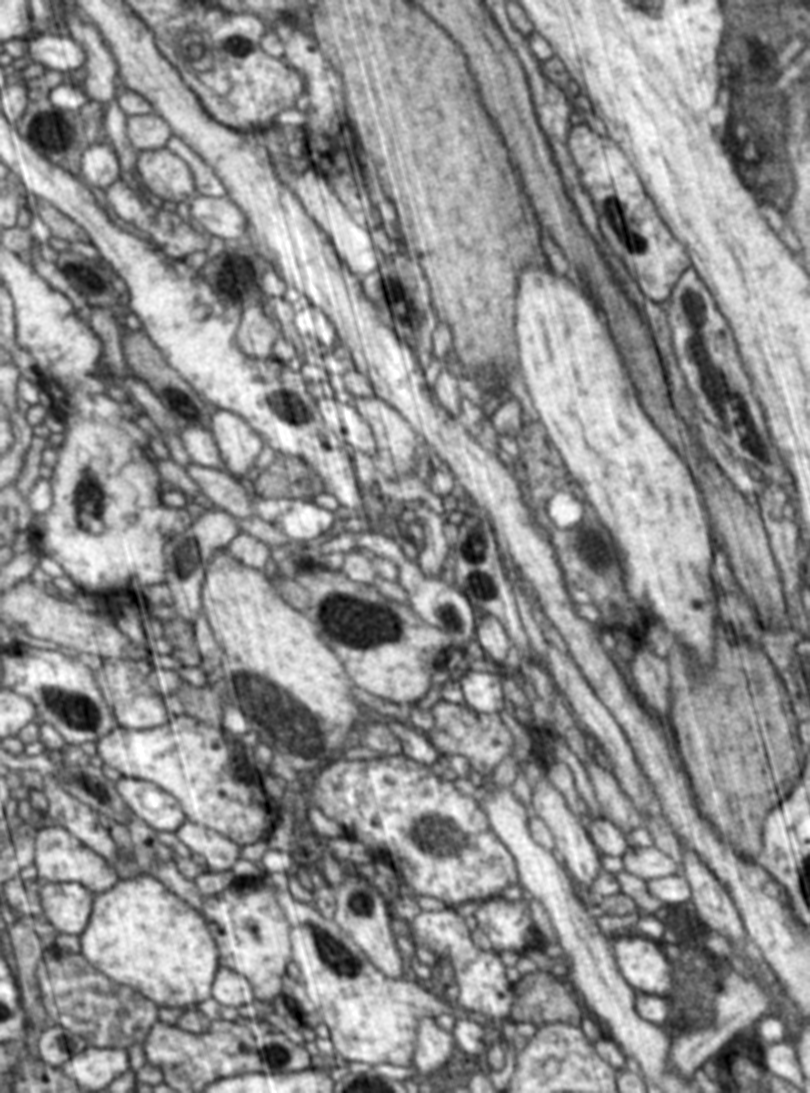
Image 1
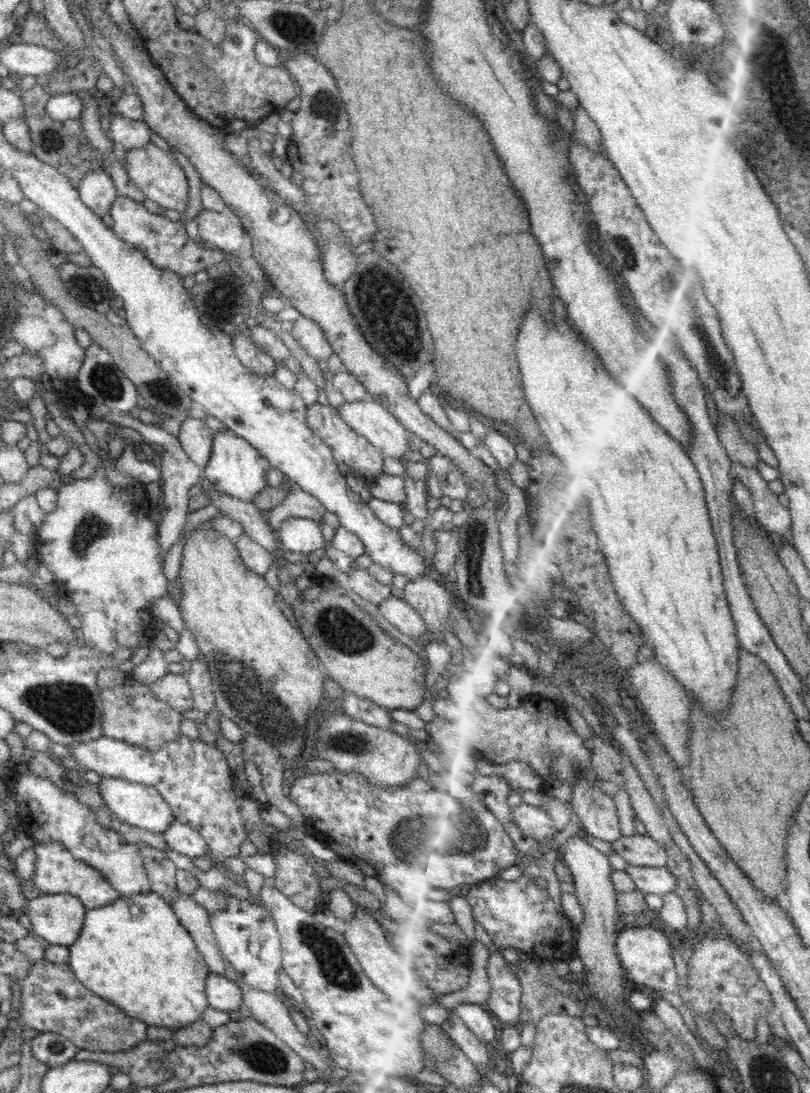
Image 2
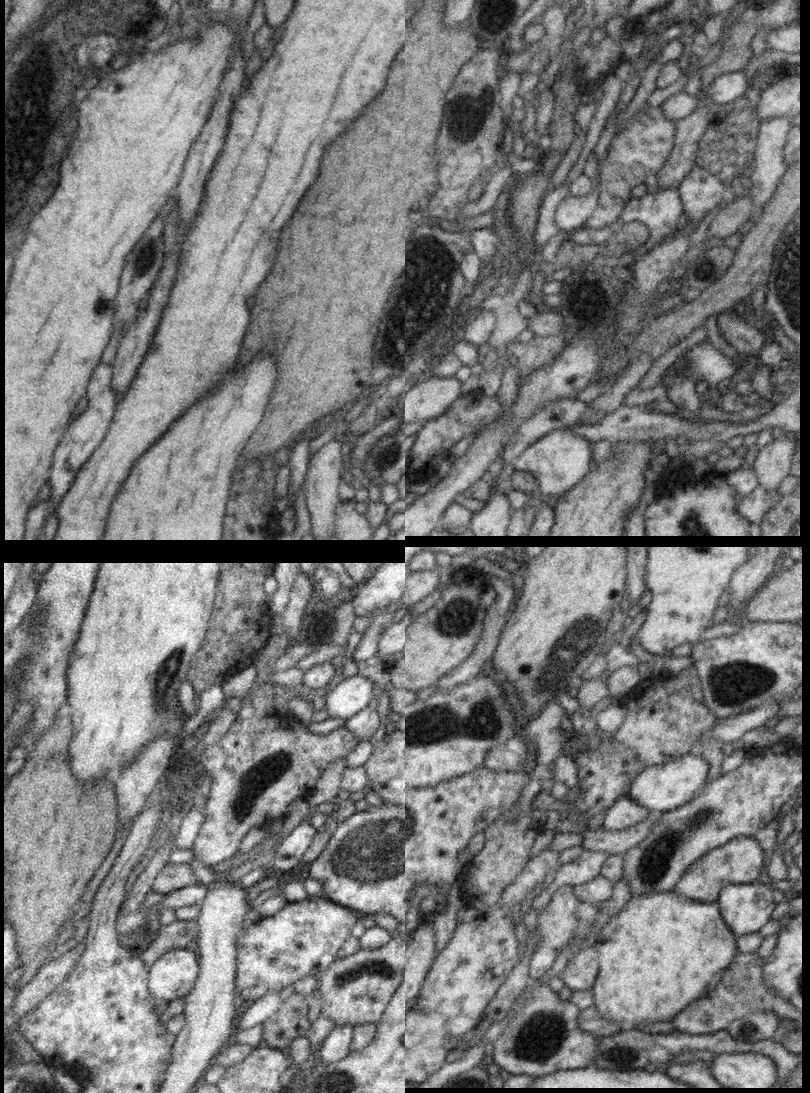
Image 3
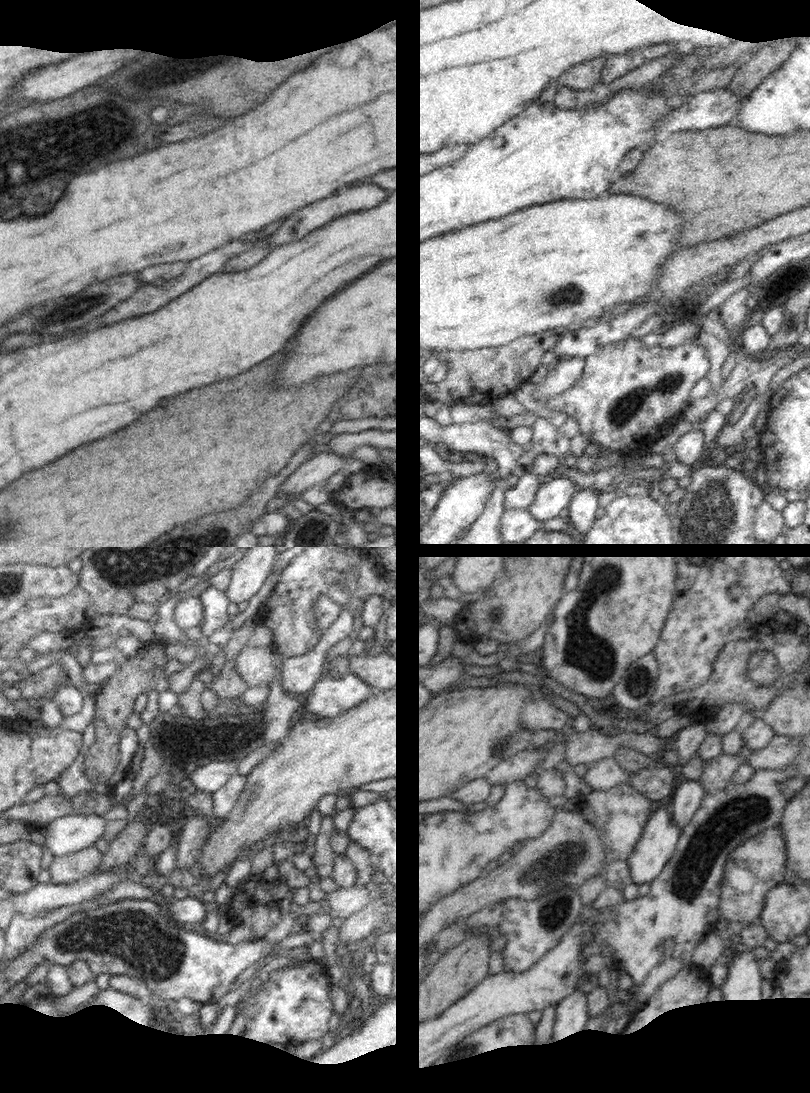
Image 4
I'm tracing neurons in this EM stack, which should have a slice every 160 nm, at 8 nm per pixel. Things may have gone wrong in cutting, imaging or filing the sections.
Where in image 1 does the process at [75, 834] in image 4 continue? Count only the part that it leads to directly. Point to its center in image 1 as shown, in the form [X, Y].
[99, 164]

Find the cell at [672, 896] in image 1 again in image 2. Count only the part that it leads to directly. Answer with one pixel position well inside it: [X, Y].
[648, 880]

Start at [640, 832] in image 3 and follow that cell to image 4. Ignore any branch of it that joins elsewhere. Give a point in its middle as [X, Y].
[717, 774]

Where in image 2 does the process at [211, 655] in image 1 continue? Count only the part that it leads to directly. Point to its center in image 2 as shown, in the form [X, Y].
[200, 681]

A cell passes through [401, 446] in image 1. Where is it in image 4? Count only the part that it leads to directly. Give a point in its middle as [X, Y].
[248, 576]

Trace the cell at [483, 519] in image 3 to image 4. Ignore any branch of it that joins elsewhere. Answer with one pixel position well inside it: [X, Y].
[424, 646]

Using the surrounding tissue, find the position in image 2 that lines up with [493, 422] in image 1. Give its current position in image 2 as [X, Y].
[490, 431]

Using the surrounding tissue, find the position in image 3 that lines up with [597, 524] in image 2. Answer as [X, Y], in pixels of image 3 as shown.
[219, 526]

